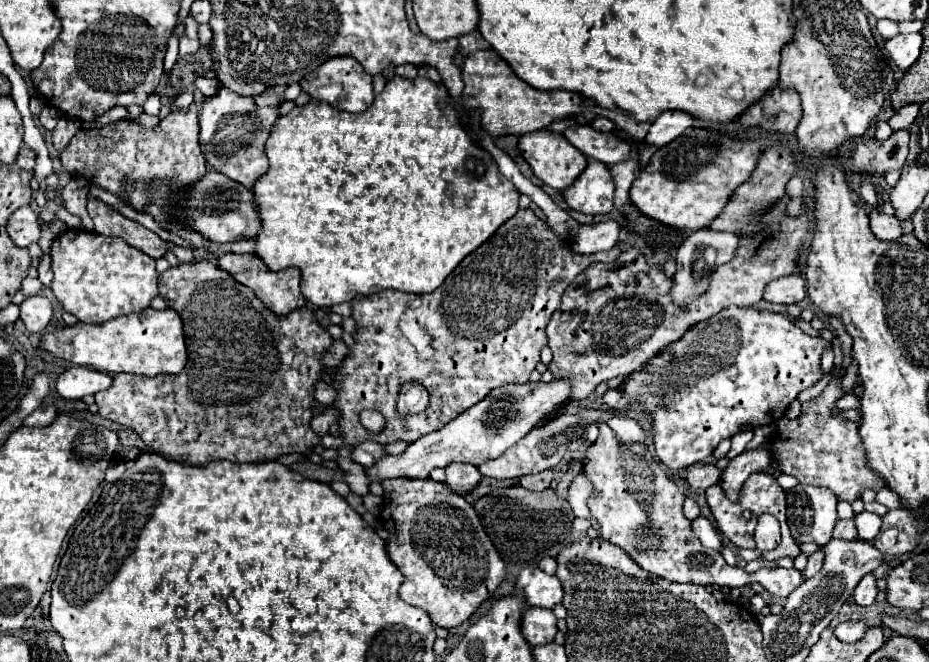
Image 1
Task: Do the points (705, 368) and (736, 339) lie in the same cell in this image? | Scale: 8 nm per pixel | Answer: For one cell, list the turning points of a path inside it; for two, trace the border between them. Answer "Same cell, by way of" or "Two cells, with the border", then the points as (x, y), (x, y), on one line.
Same cell, by way of (726, 360)

